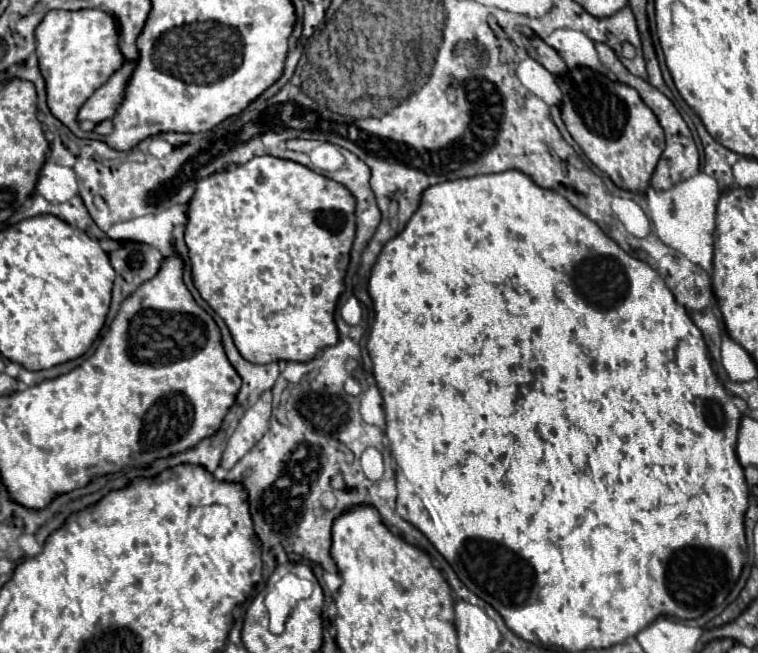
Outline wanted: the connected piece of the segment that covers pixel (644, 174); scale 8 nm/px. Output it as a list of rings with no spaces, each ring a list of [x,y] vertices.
[[[588,67],[568,69],[556,77],[556,83],[562,91],[562,121],[584,155],[600,171],[608,173],[618,187],[644,193],[650,185],[650,173],[662,155],[664,133],[638,91]]]

